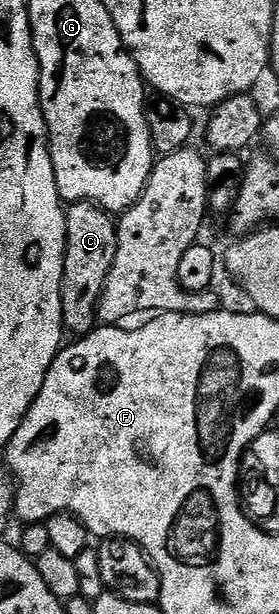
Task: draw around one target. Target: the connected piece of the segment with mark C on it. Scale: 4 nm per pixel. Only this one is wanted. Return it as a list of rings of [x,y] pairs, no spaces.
[[[71,203],[66,207],[66,256],[62,278],[62,321],[67,332],[81,337],[93,331],[98,318],[98,302],[108,273],[116,261],[118,229],[111,212],[95,203]]]

